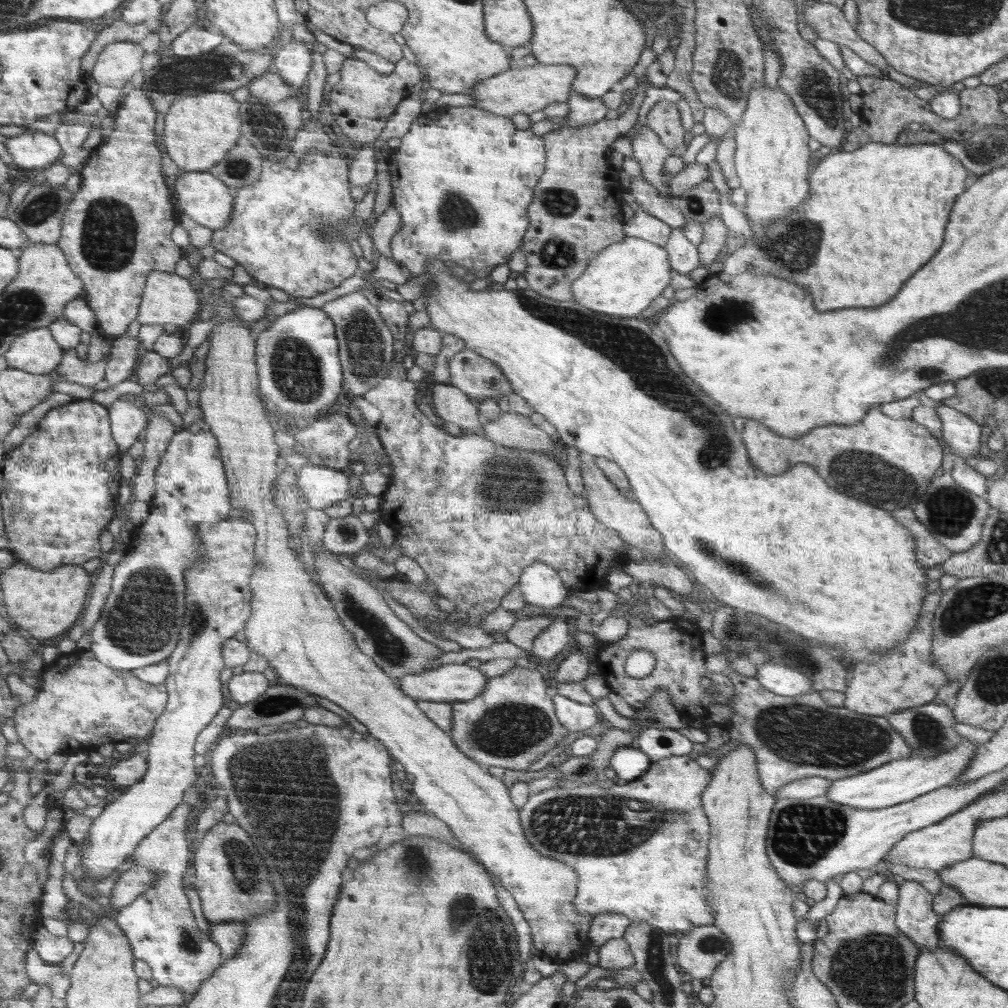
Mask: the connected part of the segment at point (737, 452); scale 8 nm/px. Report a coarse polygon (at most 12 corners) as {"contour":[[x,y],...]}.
{"contour":[[446,262],[431,326],[728,606],[906,641],[917,541],[750,460],[658,327]]}

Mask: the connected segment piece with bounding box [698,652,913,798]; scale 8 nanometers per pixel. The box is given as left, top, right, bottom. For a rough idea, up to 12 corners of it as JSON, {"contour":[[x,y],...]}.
{"contour":[[705,655],[734,684],[730,739],[776,798],[809,776],[838,781],[911,757],[887,717],[780,696]]}

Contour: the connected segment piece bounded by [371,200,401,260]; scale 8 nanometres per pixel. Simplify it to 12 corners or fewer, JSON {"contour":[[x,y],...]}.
{"contour":[[393,201],[372,228],[376,255],[392,260],[392,236],[400,229]]}

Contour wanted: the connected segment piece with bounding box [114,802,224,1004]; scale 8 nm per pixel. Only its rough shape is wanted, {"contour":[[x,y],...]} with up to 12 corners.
{"contour":[[182,802],[130,856],[154,889],[114,915],[160,985],[187,1004],[224,962],[182,882]]}

